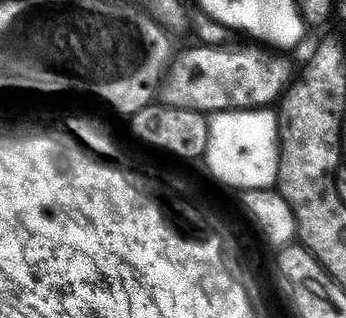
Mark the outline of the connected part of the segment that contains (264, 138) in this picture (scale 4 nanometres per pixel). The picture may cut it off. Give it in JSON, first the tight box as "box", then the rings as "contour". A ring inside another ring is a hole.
{"box":[203,109,281,191],"contour":[[[269,109],[216,112],[209,119],[209,144],[203,163],[209,166],[217,183],[235,186],[238,191],[276,188],[281,164],[281,124],[278,116]]]}

